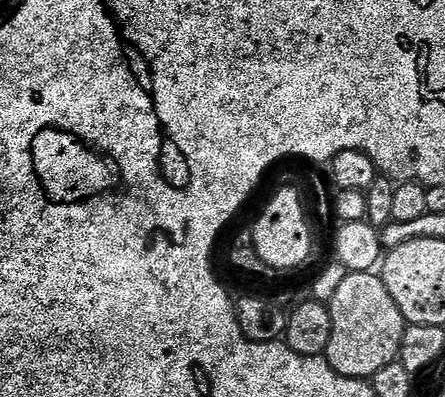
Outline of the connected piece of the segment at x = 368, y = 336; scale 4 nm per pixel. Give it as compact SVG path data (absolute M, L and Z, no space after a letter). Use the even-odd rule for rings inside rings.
M349 272L330 303L332 331L326 351L328 363L347 378L371 379L378 368L397 361L406 323L398 304L386 292L386 284L379 273Z

